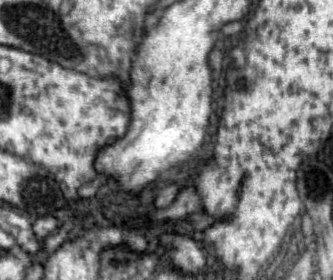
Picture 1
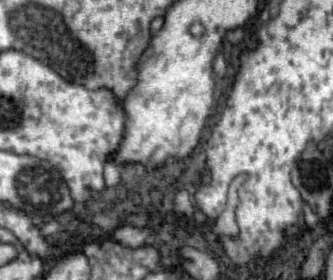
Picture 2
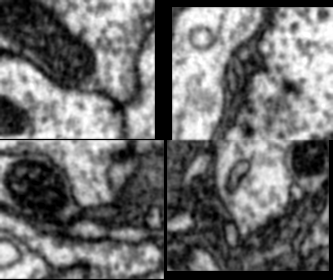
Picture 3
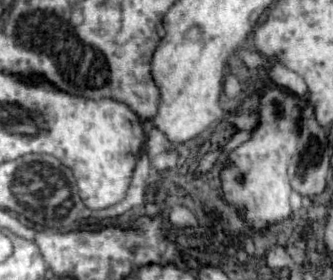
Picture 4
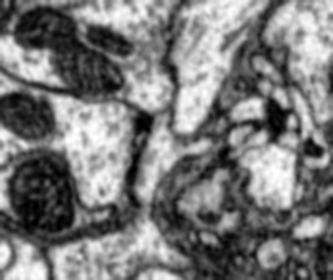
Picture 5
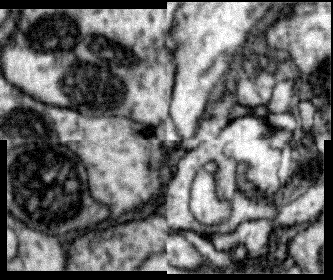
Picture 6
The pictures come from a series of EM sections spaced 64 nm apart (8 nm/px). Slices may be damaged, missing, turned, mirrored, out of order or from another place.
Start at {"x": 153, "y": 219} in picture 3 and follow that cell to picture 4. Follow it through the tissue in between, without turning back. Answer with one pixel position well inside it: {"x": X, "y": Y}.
{"x": 38, "y": 186}

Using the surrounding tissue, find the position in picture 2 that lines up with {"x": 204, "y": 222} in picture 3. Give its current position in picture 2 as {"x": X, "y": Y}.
{"x": 210, "y": 230}

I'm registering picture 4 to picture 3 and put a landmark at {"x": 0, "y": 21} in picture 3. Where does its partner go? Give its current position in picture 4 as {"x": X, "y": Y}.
{"x": 12, "y": 30}

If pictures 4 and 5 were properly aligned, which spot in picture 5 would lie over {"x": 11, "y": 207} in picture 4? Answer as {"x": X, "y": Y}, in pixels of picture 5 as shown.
{"x": 13, "y": 214}

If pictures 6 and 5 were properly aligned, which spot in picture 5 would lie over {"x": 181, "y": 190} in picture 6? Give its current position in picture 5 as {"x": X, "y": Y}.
{"x": 185, "y": 198}

